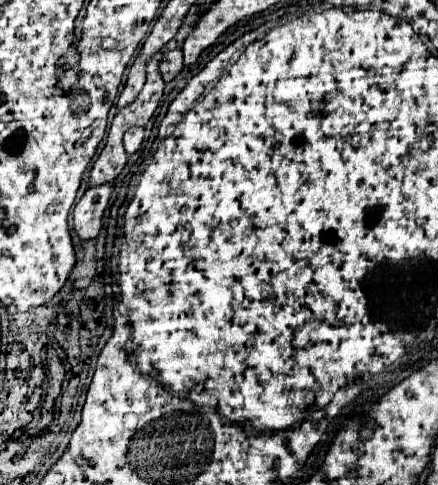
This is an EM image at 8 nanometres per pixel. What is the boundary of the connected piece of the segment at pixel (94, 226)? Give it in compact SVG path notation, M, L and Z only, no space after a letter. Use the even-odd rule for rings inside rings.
M111 185L89 187L85 195L79 199L73 211L73 229L81 239L97 237L101 229L101 217L105 207L109 205Z

